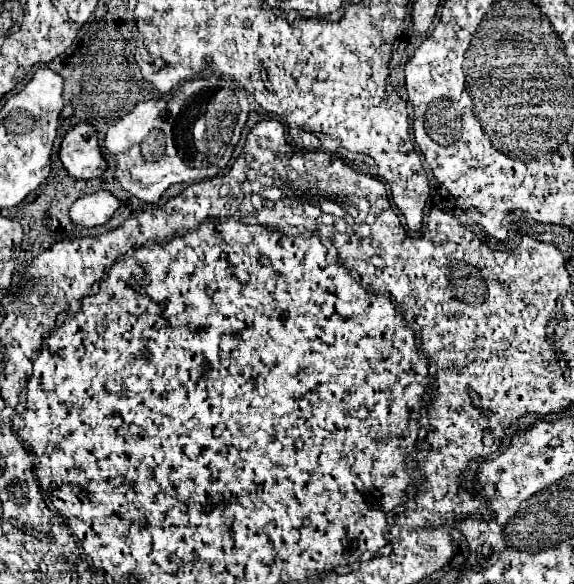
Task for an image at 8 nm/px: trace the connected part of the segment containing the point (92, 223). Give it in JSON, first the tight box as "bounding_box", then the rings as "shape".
{"bounding_box":[71,191,121,227],"shape":[[[109,191],[89,193],[77,199],[71,207],[71,221],[83,227],[97,227],[107,223],[119,209],[121,201]]]}

